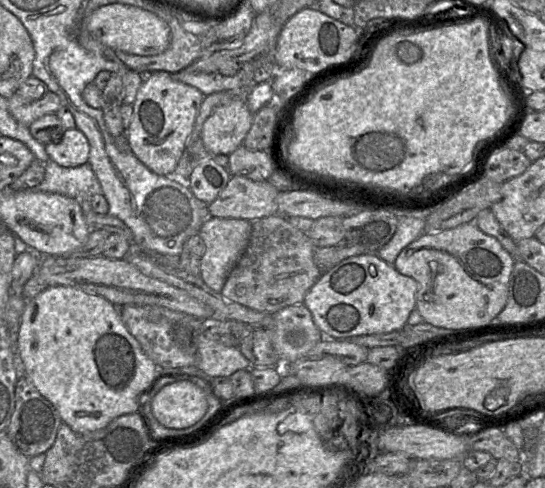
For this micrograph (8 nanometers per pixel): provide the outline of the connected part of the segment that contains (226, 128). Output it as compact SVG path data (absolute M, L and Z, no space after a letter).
M235 99L227 105L215 108L204 121L200 134L209 155L229 155L241 146L251 127L252 120L253 114L249 111L246 100Z

